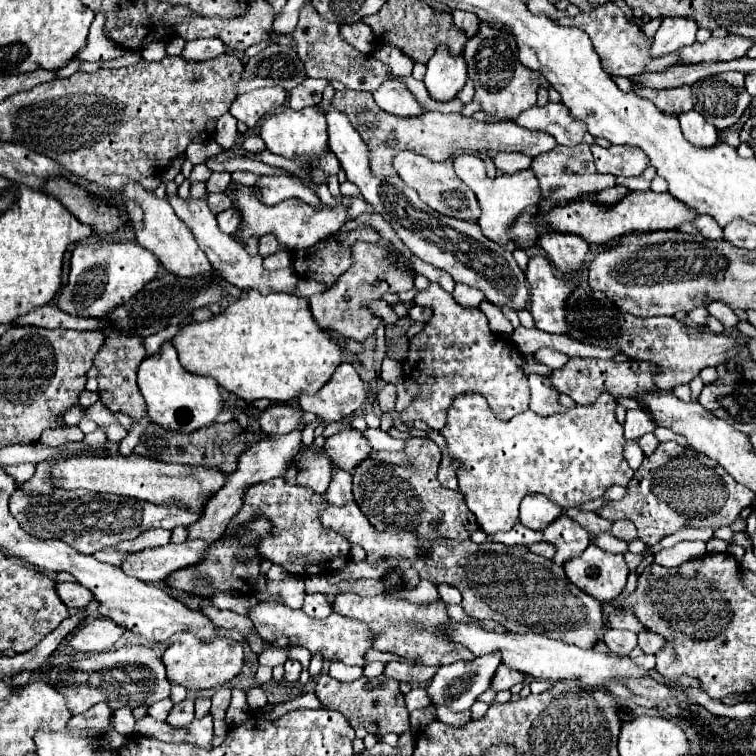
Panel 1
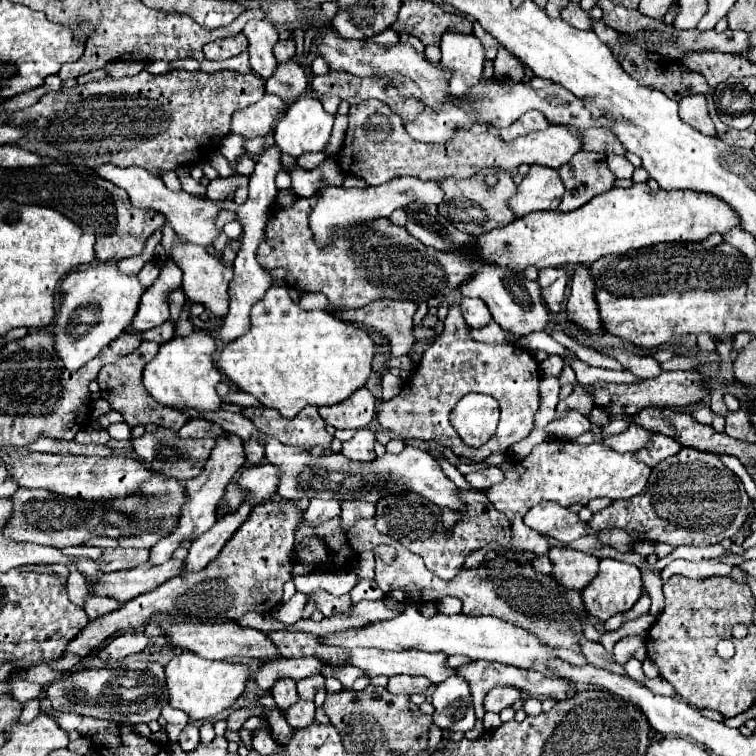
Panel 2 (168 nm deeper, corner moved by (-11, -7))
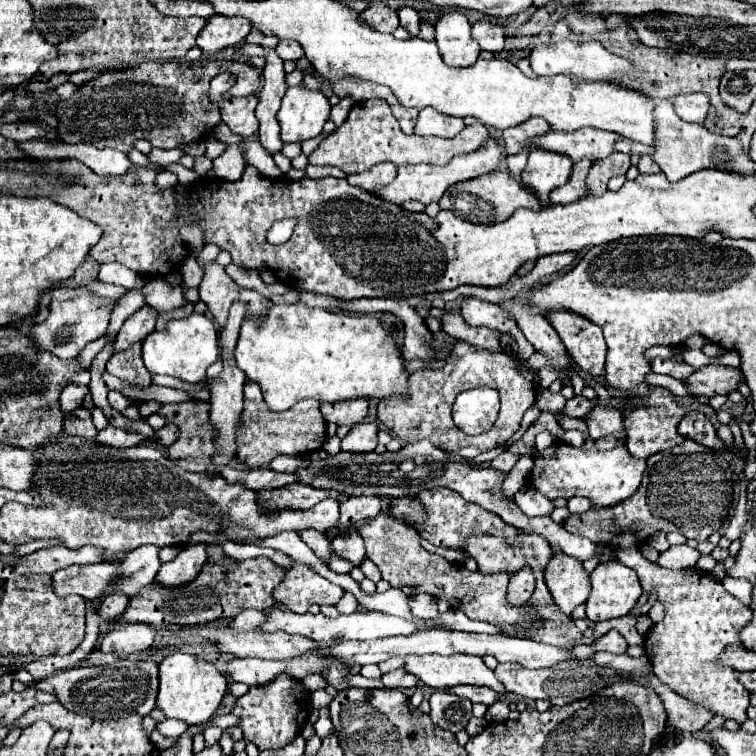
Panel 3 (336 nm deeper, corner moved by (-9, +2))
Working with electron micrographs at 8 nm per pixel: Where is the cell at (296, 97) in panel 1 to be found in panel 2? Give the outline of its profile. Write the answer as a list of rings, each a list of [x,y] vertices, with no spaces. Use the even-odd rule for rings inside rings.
[[[324,93],[324,95],[320,95],[320,101],[322,101],[322,105],[324,105],[324,109],[326,109],[328,113],[336,115],[338,105],[340,105],[340,97],[338,97],[338,95],[334,95],[334,93]]]

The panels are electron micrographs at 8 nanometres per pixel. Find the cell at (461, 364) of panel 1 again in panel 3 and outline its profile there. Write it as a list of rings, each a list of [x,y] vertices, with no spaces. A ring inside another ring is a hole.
[[[456,340],[450,356],[446,358],[446,366],[442,370],[418,370],[410,374],[410,398],[404,400],[400,396],[394,396],[390,400],[382,400],[378,404],[378,420],[390,428],[404,444],[418,442],[418,440],[430,440],[434,446],[442,448],[444,452],[454,452],[462,458],[474,458],[480,452],[488,452],[492,448],[502,446],[508,438],[518,432],[520,422],[524,412],[532,406],[534,402],[534,388],[532,382],[528,382],[524,376],[518,372],[518,360],[498,352],[492,354],[482,348],[474,348],[462,340]],[[478,386],[488,386],[498,390],[502,408],[500,414],[494,422],[494,426],[480,436],[468,436],[462,430],[456,428],[452,420],[452,404],[456,396],[462,390],[478,388]]]

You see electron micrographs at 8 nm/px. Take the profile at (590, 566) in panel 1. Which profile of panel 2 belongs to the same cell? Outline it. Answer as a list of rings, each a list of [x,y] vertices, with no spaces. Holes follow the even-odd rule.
[[[602,559],[598,575],[582,591],[586,609],[600,621],[628,611],[642,593],[640,569],[616,559]]]

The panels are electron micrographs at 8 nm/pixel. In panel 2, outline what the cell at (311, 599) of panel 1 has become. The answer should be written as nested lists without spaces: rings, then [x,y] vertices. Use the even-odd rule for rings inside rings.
[[[318,591],[314,595],[308,595],[308,601],[314,601],[316,603],[316,609],[324,613],[324,617],[334,617],[338,613],[344,613],[352,601],[350,601],[350,595],[340,595],[340,597],[334,597],[326,591]]]

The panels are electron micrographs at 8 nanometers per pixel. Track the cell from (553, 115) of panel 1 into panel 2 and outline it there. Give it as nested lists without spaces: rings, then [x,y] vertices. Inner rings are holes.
[[[578,129],[580,137],[582,137],[582,149],[584,151],[600,151],[604,155],[608,153],[616,153],[616,155],[624,155],[626,149],[622,147],[622,143],[606,129]]]

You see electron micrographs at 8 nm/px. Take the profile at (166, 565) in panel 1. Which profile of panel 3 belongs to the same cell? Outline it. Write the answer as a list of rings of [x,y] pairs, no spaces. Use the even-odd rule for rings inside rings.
[[[108,562],[70,566],[52,574],[52,588],[60,598],[78,594],[86,600],[94,600],[114,580],[116,568],[118,564],[108,564]]]

